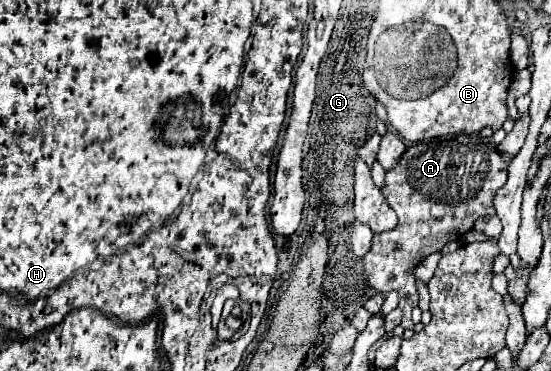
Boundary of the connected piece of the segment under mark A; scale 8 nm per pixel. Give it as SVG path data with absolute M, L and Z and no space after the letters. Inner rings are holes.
M458 135L454 139L446 141L430 141L430 143L416 143L406 149L402 155L402 161L386 173L386 187L382 189L388 205L398 215L398 225L390 233L376 233L370 253L366 253L364 267L368 275L368 283L376 291L398 291L400 293L400 309L404 311L402 327L414 329L412 323L412 309L418 305L418 291L414 285L414 275L410 269L414 269L422 259L426 259L430 253L442 251L442 247L448 241L454 241L468 233L474 227L476 219L490 219L496 215L492 199L494 193L506 183L506 167L508 159L496 151L494 143L490 139L480 139L480 135Z

